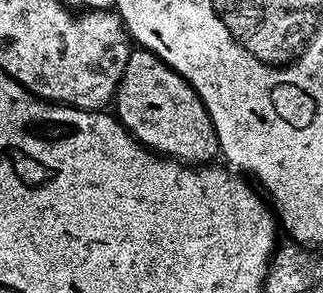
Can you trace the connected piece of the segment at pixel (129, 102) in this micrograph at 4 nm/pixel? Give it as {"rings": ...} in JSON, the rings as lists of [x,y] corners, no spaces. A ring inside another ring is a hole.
{"rings":[[[140,47],[134,48],[127,59],[127,71],[123,71],[123,79],[117,88],[115,98],[115,116],[123,123],[123,127],[145,148],[159,153],[163,157],[180,161],[187,165],[202,166],[216,162],[221,148],[215,135],[215,127],[211,123],[211,115],[207,115],[207,107],[199,99],[199,95],[167,63],[163,63],[151,51]]]}

